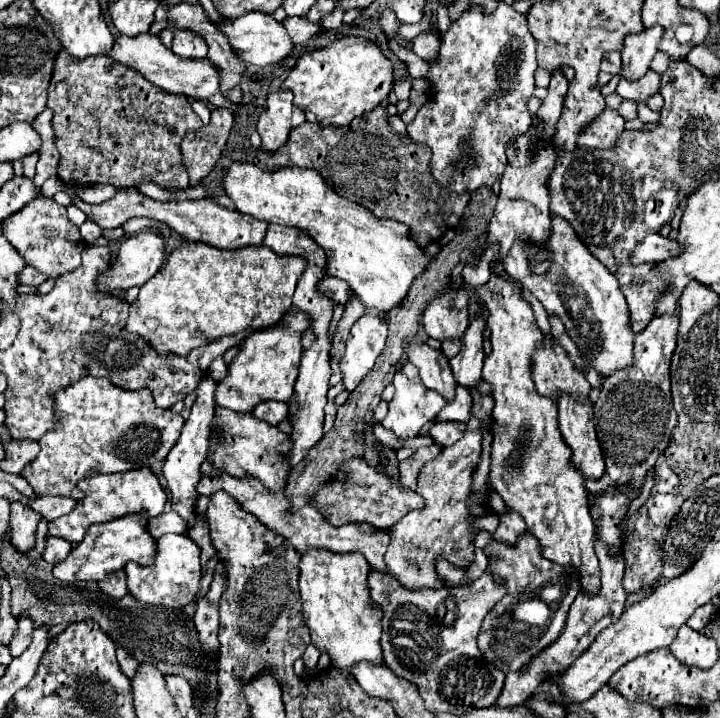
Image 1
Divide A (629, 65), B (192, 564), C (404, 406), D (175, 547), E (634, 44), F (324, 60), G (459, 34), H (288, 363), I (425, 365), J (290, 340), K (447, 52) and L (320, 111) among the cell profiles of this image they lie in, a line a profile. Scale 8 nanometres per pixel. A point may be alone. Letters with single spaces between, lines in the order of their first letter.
A E
B D
C
F L
G K
H J
I

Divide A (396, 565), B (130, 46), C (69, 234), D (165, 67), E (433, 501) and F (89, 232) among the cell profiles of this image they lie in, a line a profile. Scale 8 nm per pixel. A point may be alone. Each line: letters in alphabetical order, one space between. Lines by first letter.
A E
B D
C
F

